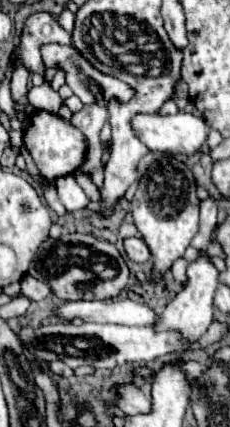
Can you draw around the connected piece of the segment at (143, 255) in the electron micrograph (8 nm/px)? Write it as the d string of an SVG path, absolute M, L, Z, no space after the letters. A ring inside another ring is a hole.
M125 239L125 253L135 263L145 263L151 257L149 247L143 239Z

